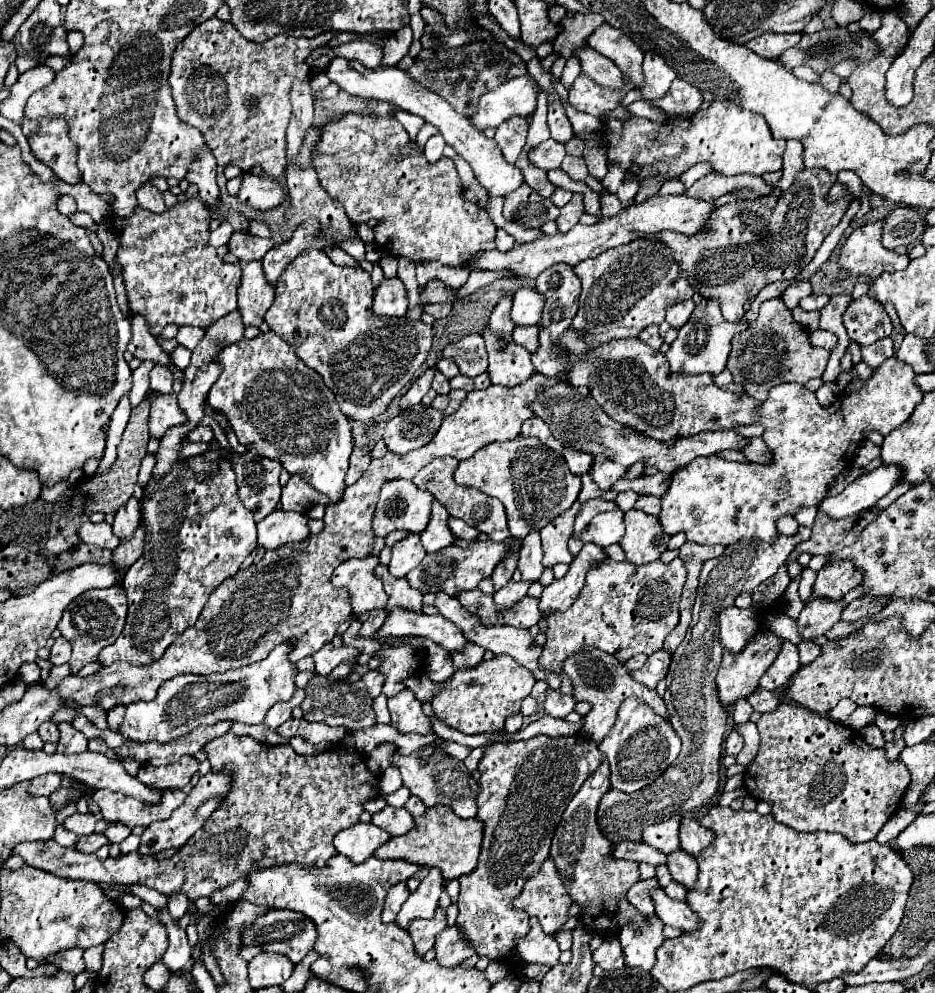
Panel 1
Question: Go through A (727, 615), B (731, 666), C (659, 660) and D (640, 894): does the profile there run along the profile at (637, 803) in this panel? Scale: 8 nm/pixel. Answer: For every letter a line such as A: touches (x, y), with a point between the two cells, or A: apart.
A: touches (719, 626)
B: touches (715, 682)
C: touches (669, 665)
D: apart

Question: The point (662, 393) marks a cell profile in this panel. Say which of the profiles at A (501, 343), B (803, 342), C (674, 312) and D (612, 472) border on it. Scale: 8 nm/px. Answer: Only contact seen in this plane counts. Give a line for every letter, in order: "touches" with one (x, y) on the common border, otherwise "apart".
A: touches (532, 363)
B: touches (750, 396)
C: apart
D: apart

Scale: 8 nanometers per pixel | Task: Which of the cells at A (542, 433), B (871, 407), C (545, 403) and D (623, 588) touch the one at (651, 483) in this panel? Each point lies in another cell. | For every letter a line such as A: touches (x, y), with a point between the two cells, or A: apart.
A: apart
B: touches (668, 487)
C: touches (664, 472)
D: apart

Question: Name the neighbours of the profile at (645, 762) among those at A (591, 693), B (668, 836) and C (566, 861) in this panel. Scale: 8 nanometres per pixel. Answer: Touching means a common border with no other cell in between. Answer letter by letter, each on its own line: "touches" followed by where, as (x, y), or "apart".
A: touches (638, 699)
B: apart
C: touches (609, 771)

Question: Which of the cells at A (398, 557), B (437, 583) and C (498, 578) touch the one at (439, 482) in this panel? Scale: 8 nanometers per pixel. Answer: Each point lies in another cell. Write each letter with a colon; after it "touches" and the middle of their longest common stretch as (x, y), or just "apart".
A: apart
B: touches (498, 541)
C: apart

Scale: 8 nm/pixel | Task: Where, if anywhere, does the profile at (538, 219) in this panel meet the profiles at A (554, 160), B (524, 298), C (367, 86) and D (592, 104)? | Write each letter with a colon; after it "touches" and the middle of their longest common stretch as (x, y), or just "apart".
A: apart
B: apart
C: touches (514, 190)
D: apart

